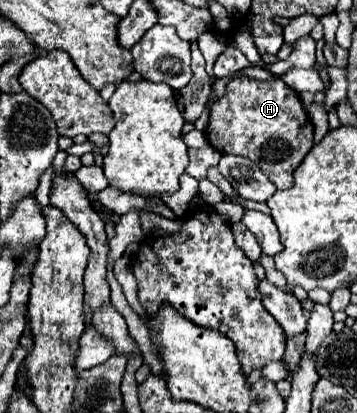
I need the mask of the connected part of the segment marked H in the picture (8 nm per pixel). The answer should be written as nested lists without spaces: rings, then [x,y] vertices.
[[[237,76],[227,82],[225,94],[211,104],[211,118],[205,136],[221,154],[251,158],[277,190],[287,190],[293,186],[295,168],[313,146],[313,124],[303,110],[299,96],[281,78],[257,80]]]

